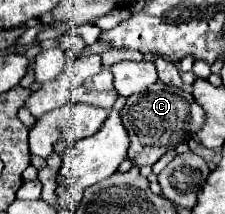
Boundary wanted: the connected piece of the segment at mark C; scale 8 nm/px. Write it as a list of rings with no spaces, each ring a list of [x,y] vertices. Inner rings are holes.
[[[156,81],[156,85],[150,85],[146,91],[128,97],[126,105],[122,107],[122,121],[128,125],[130,135],[128,157],[134,161],[134,165],[144,167],[154,165],[172,147],[196,137],[196,131],[206,121],[206,113],[204,107],[194,101],[194,95],[188,89]]]

